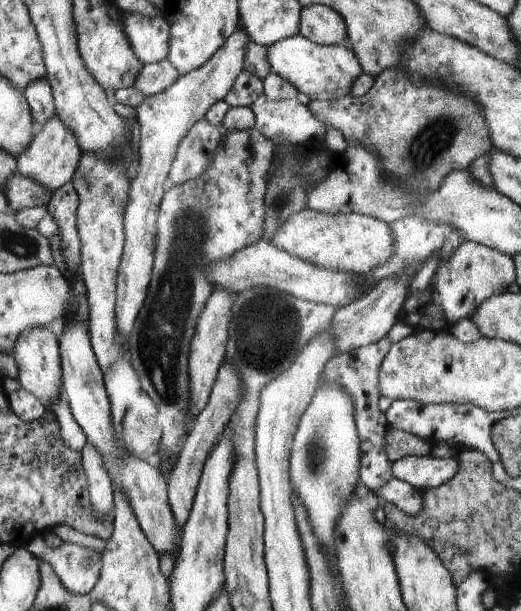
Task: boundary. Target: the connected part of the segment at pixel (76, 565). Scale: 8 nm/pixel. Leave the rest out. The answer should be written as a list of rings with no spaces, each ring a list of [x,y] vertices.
[[[35,535],[24,547],[39,560],[49,563],[71,593],[87,595],[99,581],[102,564],[99,552],[65,542],[61,547],[51,549],[39,535]]]

